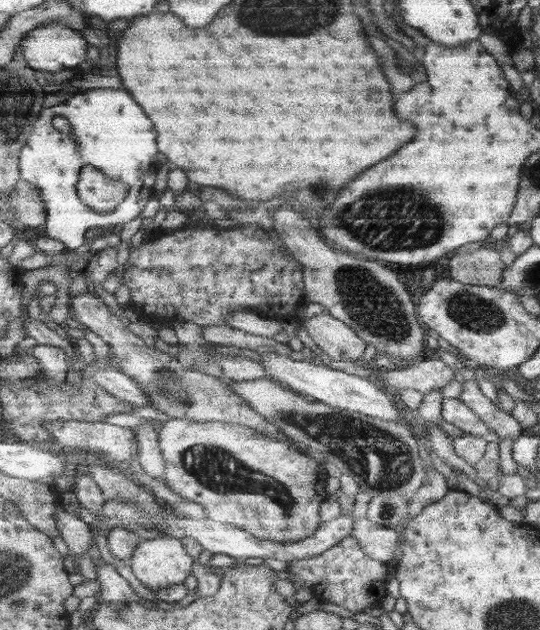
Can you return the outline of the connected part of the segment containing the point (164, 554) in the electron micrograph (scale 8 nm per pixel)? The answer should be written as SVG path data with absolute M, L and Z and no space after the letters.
M174 536L142 541L131 561L135 575L152 591L186 583L195 570L195 556Z

